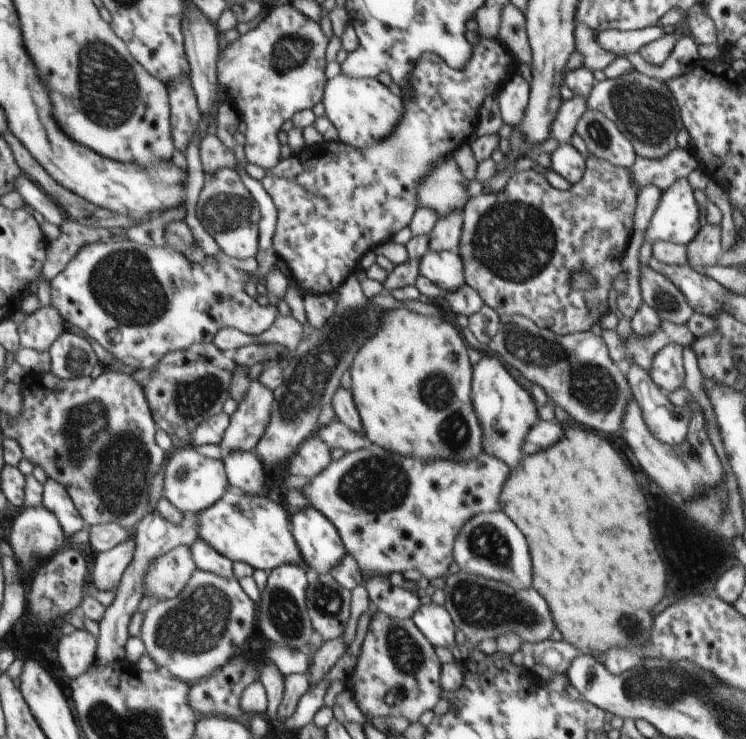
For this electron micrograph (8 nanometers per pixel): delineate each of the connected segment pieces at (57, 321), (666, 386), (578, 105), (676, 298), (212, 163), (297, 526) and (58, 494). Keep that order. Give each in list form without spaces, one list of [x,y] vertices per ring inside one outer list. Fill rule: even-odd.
[[[51,304],[34,311],[18,326],[21,347],[48,351],[65,331],[61,313]]]
[[[669,344],[661,348],[654,357],[651,371],[652,380],[666,393],[670,394],[685,384],[683,345]]]
[[[574,95],[573,98],[564,100],[555,121],[551,126],[551,137],[560,143],[570,143],[575,134],[575,126],[578,119],[588,109],[587,98],[582,95]]]
[[[649,264],[640,265],[639,283],[643,302],[654,308],[661,322],[684,325],[694,312],[672,281]]]
[[[208,135],[200,142],[199,155],[205,173],[237,168],[233,150],[228,149],[216,135]]]
[[[313,507],[290,516],[289,529],[307,568],[317,575],[329,573],[347,554],[336,527]]]
[[[47,479],[43,489],[42,505],[56,516],[65,537],[71,537],[86,527],[82,515],[61,484],[58,484],[55,480]]]

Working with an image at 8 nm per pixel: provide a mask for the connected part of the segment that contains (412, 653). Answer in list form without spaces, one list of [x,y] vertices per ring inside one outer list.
[[[374,610],[359,651],[350,691],[366,717],[402,716],[412,723],[418,721],[426,710],[432,710],[441,699],[440,660],[433,644],[412,618],[392,618]]]

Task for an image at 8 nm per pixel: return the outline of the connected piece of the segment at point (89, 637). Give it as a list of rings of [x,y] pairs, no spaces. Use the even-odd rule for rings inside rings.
[[[76,629],[64,635],[58,642],[58,658],[61,668],[71,679],[82,676],[97,659],[97,638],[86,629]]]

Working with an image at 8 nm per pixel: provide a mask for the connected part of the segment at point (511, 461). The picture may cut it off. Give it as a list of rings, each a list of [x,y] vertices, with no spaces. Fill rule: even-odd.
[[[483,354],[478,364],[472,367],[471,399],[474,412],[483,430],[483,448],[486,454],[498,457],[510,470],[518,469],[523,456],[523,444],[529,430],[539,420],[538,404],[508,373],[498,358]]]

